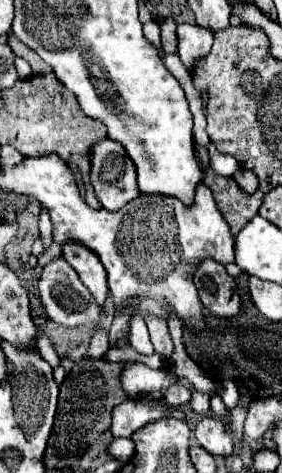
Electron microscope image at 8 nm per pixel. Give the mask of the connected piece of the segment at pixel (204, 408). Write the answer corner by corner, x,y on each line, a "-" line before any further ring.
177,378
177,382
179,384
183,384
189,392
191,392
191,402
189,402
189,406
191,406
191,412
195,412
195,414
207,414
209,410
211,410
211,394
197,394
191,386
189,386
189,382
185,382
185,378

